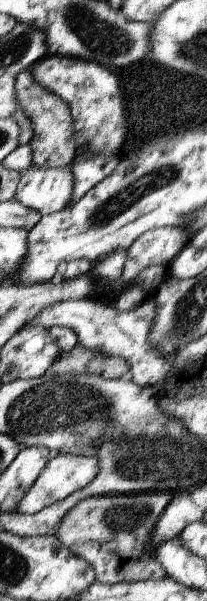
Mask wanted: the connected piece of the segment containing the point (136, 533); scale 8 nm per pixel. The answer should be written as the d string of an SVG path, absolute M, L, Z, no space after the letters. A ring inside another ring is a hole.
M169 491L83 498L65 512L56 537L71 553L91 564L96 580L102 584L165 578L167 574L156 560L151 536L172 498Z

